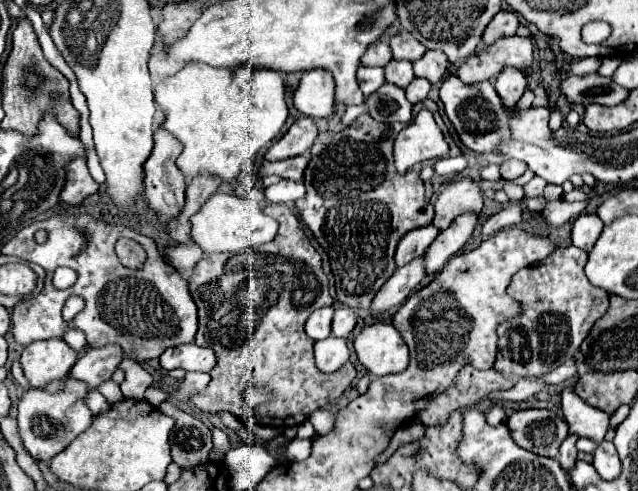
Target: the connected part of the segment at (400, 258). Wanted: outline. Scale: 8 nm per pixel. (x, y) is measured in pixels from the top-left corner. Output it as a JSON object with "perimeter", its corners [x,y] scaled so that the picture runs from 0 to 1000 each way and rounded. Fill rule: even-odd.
{"perimeter":[[[672,456],[672,460],[660,460],[650,468],[641,468],[641,477],[635,477],[629,485],[629,493],[622,497],[622,513],[619,513],[619,538],[622,542],[635,542],[641,538],[647,525],[660,521],[672,497],[679,493],[679,485],[685,485],[688,468]]]}

